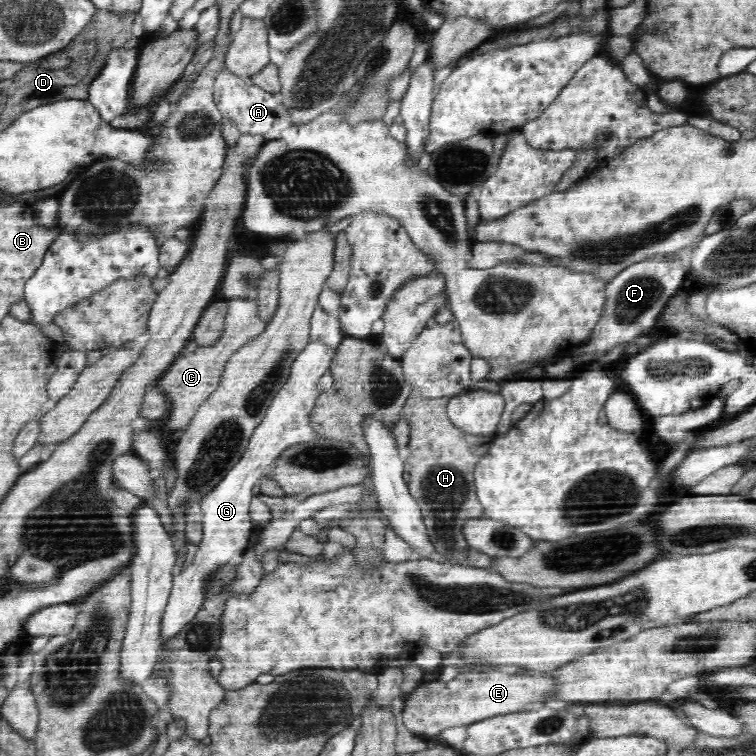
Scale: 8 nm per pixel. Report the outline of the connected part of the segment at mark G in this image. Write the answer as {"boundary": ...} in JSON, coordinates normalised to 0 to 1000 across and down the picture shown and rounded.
{"boundary":[[[411,450],[405,455],[405,460],[401,460],[385,484],[380,507],[362,524],[349,556],[336,566],[315,614],[302,622],[296,634],[265,664],[269,677],[269,710],[261,720],[262,730],[254,746],[229,763],[225,791],[213,820],[213,854],[217,854],[217,849],[225,843],[233,841],[259,815],[261,807],[271,792],[271,767],[286,751],[302,746],[311,731],[325,728],[331,708],[340,701],[333,697],[333,687],[331,687],[331,661],[333,661],[336,640],[357,624],[361,610],[381,590],[425,579],[409,560],[409,550],[417,537],[418,526],[423,524],[423,516],[418,512],[419,504],[435,488],[442,467],[446,467],[446,458],[437,460],[426,451]]]}

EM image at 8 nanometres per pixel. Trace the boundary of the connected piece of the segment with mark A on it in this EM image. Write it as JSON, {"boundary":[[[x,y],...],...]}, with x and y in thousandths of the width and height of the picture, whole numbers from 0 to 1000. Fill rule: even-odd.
{"boundary":[[[296,90],[294,95],[288,95],[283,116],[282,134],[286,136],[292,153],[306,156],[320,176],[348,179],[352,187],[368,185],[373,180],[373,173],[388,165],[382,161],[377,143],[365,132],[362,123],[352,122],[352,119],[339,114],[331,102],[312,101]]]}

